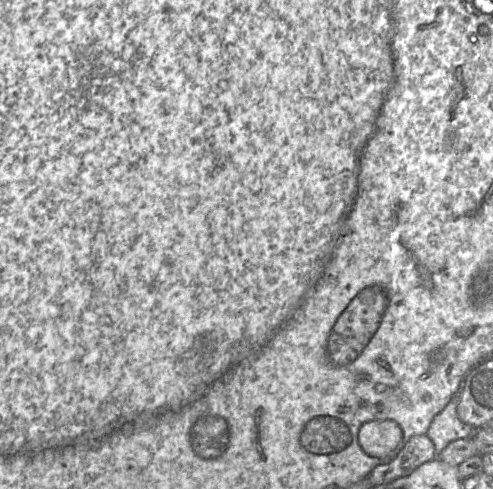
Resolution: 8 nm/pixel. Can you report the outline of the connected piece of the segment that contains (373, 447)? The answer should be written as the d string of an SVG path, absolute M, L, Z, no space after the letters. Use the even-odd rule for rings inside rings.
M372 420L363 424L358 440L365 453L384 458L392 453L403 437L401 426L394 420Z

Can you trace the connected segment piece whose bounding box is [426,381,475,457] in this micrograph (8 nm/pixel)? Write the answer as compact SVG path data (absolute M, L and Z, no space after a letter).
M465 381L462 382L459 390L446 407L434 417L426 433L434 443L436 457L450 442L469 438L475 432L473 426L461 421L457 415L457 407L464 384Z

